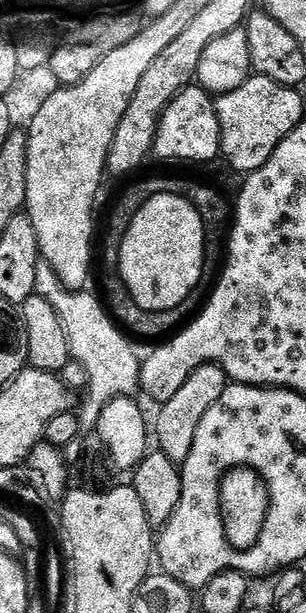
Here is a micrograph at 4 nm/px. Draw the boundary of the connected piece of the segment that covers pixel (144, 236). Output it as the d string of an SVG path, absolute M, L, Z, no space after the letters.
M159 194L136 211L122 237L119 277L143 310L168 314L176 310L196 290L206 263L204 221L187 198L179 194Z

